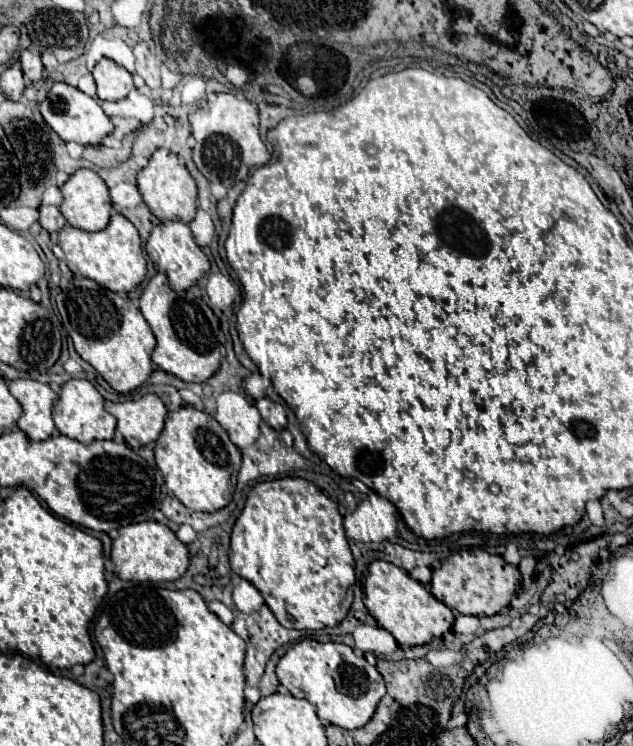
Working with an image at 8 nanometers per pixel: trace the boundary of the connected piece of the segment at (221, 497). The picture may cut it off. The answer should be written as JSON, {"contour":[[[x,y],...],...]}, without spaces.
{"contour":[[[181,406],[179,410],[169,412],[167,418],[165,418],[165,430],[161,432],[161,436],[155,444],[155,460],[157,460],[157,466],[163,474],[163,478],[165,478],[165,484],[169,488],[169,492],[177,500],[181,500],[189,510],[217,512],[231,502],[233,494],[227,494],[227,490],[235,482],[235,476],[241,468],[241,452],[229,440],[227,432],[221,428],[221,424],[211,414],[195,410],[191,406]]]}

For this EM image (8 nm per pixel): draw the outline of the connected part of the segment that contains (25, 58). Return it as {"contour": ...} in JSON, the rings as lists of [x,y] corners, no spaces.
{"contour":[[[23,50],[21,56],[19,56],[19,60],[21,60],[21,70],[23,70],[23,74],[25,74],[31,82],[41,80],[41,76],[43,76],[43,64],[41,64],[41,56],[39,56],[39,54],[35,54],[35,52],[31,52],[31,50]]]}

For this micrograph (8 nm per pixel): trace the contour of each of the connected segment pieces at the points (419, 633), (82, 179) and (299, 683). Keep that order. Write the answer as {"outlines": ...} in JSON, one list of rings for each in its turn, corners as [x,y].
{"outlines":[[[[375,560],[369,564],[363,602],[377,624],[395,636],[399,646],[429,644],[433,638],[441,638],[447,630],[451,630],[455,622],[449,606],[439,602],[431,592],[427,592],[421,582],[403,572],[403,568],[397,568],[395,564],[385,560]]],[[[93,170],[75,172],[61,188],[65,200],[61,212],[67,222],[85,232],[99,232],[109,224],[111,198],[109,188]]],[[[303,640],[291,646],[277,664],[277,678],[295,698],[311,702],[321,720],[347,730],[365,726],[385,696],[385,680],[377,668],[367,664],[367,660],[357,656],[349,646],[335,642],[321,644],[317,640]]]]}

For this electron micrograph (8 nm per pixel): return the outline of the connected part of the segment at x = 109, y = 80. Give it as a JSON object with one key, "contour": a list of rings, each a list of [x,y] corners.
{"contour":[[[101,58],[93,68],[93,78],[97,84],[97,98],[117,102],[125,98],[135,86],[133,76],[119,64],[109,58]]]}

